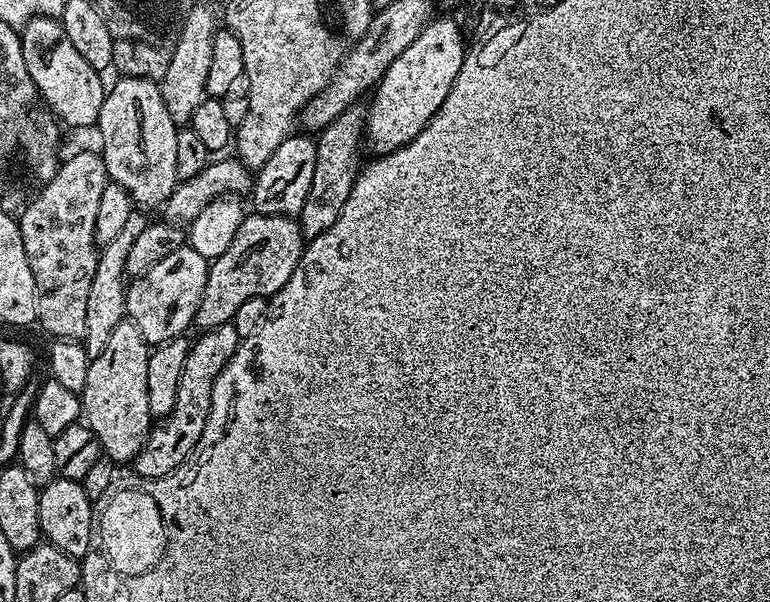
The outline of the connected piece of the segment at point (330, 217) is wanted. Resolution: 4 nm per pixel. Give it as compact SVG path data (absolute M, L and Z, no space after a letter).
M358 104L347 108L334 122L330 122L330 126L321 129L316 140L313 181L298 217L300 232L305 241L310 241L325 233L326 230L330 230L334 222L338 220L346 199L350 196L350 190L353 189L353 184L360 173L360 144L362 148L365 130L366 112Z

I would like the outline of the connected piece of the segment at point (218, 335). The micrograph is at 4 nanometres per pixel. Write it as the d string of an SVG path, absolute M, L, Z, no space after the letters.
M231 322L201 331L199 335L197 340L191 341L186 366L182 366L182 374L178 378L178 399L174 401L174 410L170 410L170 414L163 417L148 433L144 449L136 456L134 472L137 476L155 480L169 476L175 468L182 466L184 459L196 449L198 438L202 438L202 430L210 414L210 398L214 382L226 366L226 362L230 362L230 358L238 350L242 337Z

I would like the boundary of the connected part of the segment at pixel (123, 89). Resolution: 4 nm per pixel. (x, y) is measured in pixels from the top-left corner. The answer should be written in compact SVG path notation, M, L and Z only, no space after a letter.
M120 76L117 84L104 93L102 110L98 114L95 127L100 128L99 151L104 158L104 169L113 184L122 186L130 194L133 205L144 208L159 209L170 198L177 186L178 165L178 125L170 118L170 110L166 110L166 102L162 102L162 94L157 81L146 78L130 78Z

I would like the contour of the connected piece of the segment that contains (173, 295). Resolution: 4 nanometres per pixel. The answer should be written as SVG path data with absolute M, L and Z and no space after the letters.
M185 246L174 250L174 254L166 254L162 262L150 266L145 276L137 276L127 285L127 319L136 324L138 330L142 330L142 338L149 346L183 336L189 331L188 327L193 327L198 302L206 286L208 266L209 261L204 260L202 254L198 254L191 246Z

